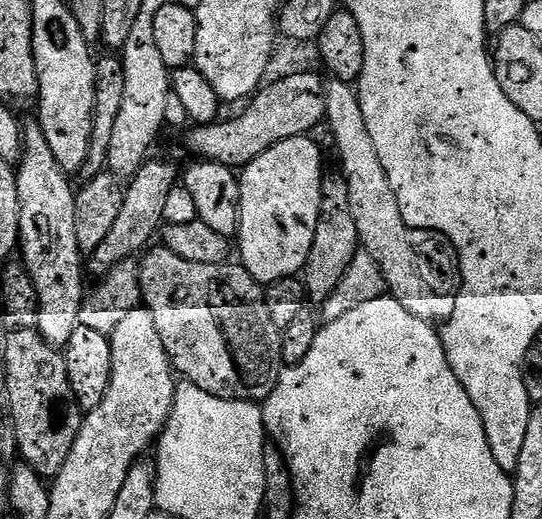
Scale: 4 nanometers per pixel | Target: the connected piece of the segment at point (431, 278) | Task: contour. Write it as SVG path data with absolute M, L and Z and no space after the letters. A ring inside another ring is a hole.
M333 80L327 86L327 124L334 131L334 147L338 150L338 159L342 162L340 174L348 185L348 202L352 204L352 221L356 221L356 233L361 250L367 251L380 265L380 273L384 273L384 281L389 294L394 296L412 317L420 317L431 325L446 323L452 313L456 313L456 297L462 288L462 262L453 245L445 235L427 234L410 227L400 213L400 205L396 205L396 193L392 193L392 185L388 185L388 173L384 173L384 165L380 165L380 156L376 154L376 144L368 133L363 109L360 108L357 92L342 80Z

